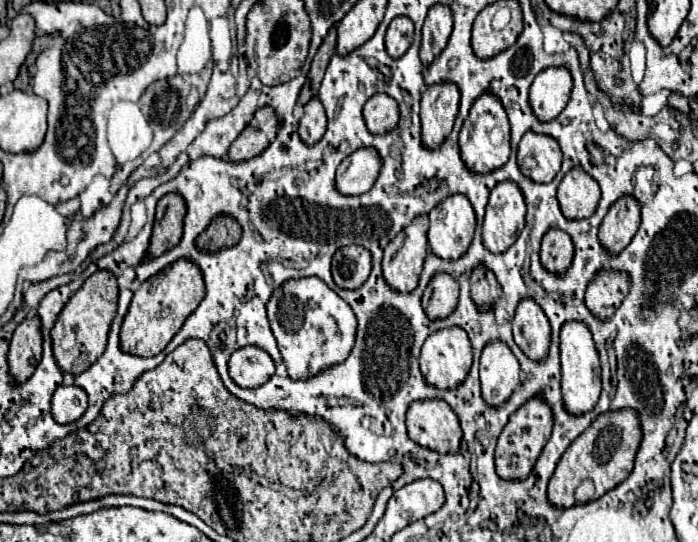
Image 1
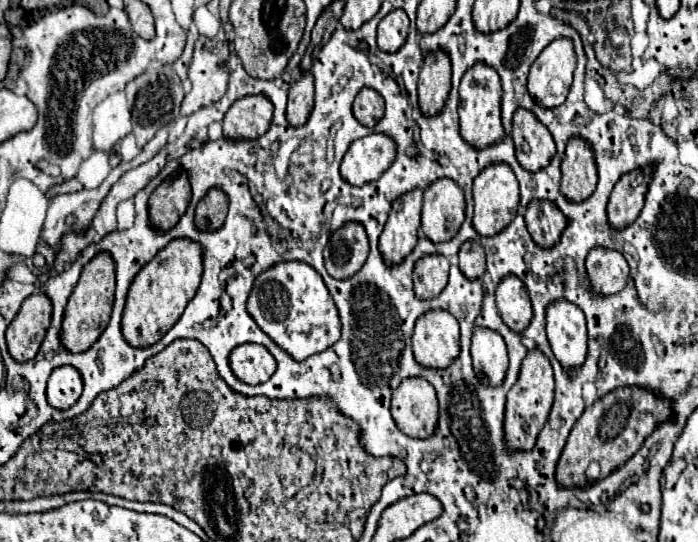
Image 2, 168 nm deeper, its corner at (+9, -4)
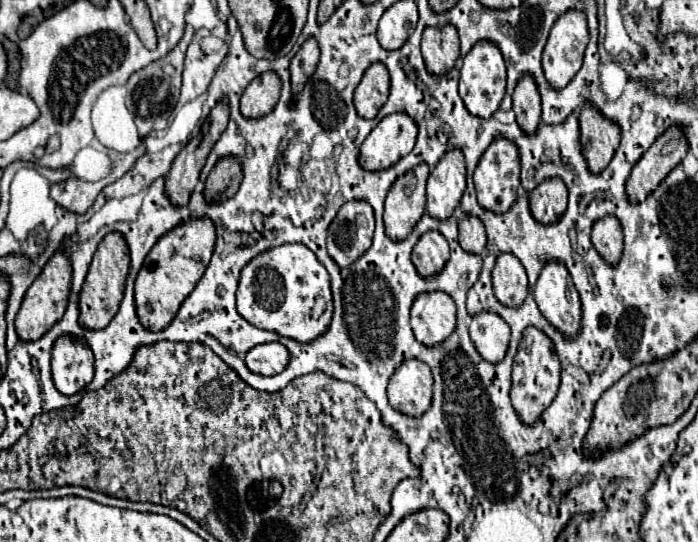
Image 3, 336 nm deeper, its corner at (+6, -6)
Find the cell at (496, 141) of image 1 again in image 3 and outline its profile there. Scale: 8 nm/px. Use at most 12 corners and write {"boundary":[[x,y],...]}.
{"boundary":[[493,42],[463,58],[459,94],[489,118],[505,96],[505,60]]}

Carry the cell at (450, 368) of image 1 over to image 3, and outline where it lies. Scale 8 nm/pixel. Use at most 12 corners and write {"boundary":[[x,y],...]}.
{"boundary":[[445,292],[417,294],[411,328],[425,346],[455,330]]}

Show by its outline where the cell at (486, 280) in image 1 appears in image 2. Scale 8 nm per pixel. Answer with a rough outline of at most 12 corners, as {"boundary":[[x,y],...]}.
{"boundary":[[464,242],[458,252],[460,272],[478,280],[486,272],[484,248]]}

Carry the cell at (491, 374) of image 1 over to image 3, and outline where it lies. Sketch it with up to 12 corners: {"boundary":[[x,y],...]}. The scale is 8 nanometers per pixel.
{"boundary":[[479,312],[469,334],[479,354],[501,362],[509,326],[495,312]]}

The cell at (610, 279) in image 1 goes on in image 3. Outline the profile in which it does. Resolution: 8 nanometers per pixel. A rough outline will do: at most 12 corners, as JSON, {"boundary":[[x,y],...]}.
{"boundary":[[617,216],[599,218],[591,242],[609,264],[623,252]]}

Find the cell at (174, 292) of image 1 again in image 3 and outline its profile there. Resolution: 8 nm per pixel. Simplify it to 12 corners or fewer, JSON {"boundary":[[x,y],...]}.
{"boundary":[[189,218],[157,240],[135,280],[159,332],[203,276],[217,234]]}

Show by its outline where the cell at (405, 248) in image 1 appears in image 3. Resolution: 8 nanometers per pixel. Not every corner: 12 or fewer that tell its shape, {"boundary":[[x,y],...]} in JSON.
{"boundary":[[429,166],[399,176],[385,198],[385,230],[403,240],[425,210]]}

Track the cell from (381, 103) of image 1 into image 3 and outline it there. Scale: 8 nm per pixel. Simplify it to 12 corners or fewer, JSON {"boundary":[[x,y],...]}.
{"boundary":[[371,64],[355,88],[355,108],[373,118],[389,96],[389,72]]}

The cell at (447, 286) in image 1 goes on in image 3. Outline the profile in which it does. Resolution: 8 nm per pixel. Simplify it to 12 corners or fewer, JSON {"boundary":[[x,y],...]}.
{"boundary":[[439,230],[423,234],[411,252],[417,272],[435,276],[449,258]]}

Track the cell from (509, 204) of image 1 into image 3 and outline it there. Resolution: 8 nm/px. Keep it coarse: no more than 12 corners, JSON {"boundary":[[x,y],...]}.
{"boundary":[[497,136],[473,180],[477,200],[507,212],[519,188],[519,150]]}

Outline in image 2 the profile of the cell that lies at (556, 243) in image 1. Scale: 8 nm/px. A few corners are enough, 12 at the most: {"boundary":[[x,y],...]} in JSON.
{"boundary":[[534,200],[524,218],[540,248],[560,242],[566,218],[554,204]]}

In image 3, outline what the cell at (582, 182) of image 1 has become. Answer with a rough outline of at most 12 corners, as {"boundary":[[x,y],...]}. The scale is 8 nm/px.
{"boundary":[[583,106],[583,154],[597,174],[621,142],[619,124]]}

